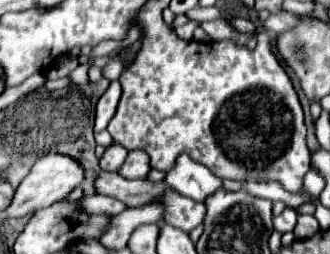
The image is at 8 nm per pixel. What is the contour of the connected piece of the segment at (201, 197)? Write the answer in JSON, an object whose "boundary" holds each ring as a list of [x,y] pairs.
{"boundary":[[[180,155],[176,159],[176,165],[166,173],[164,181],[180,195],[186,195],[200,203],[222,189],[222,179],[216,177],[208,167],[192,161],[188,155]]]}

